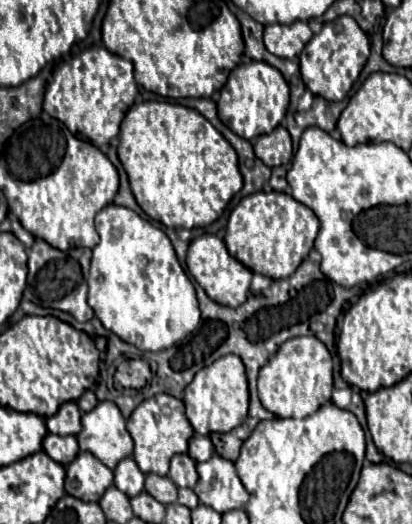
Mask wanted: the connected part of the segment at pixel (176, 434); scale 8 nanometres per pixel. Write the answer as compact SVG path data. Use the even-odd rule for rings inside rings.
M160 393L146 401L142 401L134 413L128 419L128 433L134 439L134 461L140 467L142 473L156 473L156 475L168 475L168 463L174 455L188 451L188 441L194 435L194 429L190 427L186 415L184 415L184 403L172 395Z

